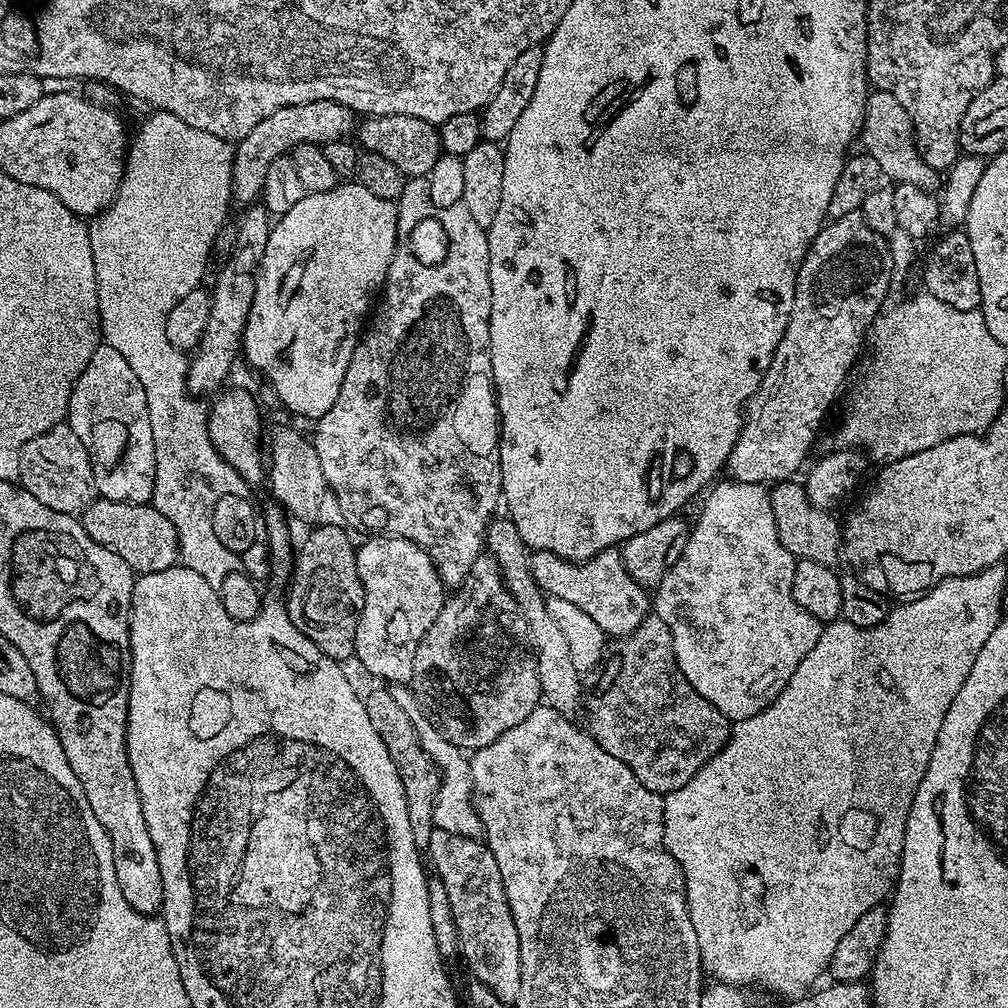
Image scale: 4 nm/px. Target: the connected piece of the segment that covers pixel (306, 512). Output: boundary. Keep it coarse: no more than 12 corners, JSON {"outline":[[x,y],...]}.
{"outline":[[296,428],[273,430],[266,484],[289,517],[315,521],[328,483]]}

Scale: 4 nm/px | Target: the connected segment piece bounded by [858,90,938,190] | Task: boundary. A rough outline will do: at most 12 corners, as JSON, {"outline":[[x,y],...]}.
{"outline":[[894,94],[864,103],[858,140],[881,177],[929,190],[926,166]]}

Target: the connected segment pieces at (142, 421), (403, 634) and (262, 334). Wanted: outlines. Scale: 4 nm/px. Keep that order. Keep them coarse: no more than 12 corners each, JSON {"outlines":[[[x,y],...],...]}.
{"outlines":[[[100,343],[66,423],[105,500],[146,504],[156,477],[146,390]],[[372,534],[356,549],[355,659],[411,681],[446,599],[422,546]],[[358,183],[273,223],[242,356],[320,420],[392,272]]]}

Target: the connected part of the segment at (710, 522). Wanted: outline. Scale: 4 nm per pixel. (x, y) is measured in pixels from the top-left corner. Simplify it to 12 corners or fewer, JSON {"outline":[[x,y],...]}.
{"outline":[[721,479],[654,589],[730,722],[814,650],[769,489]]}

